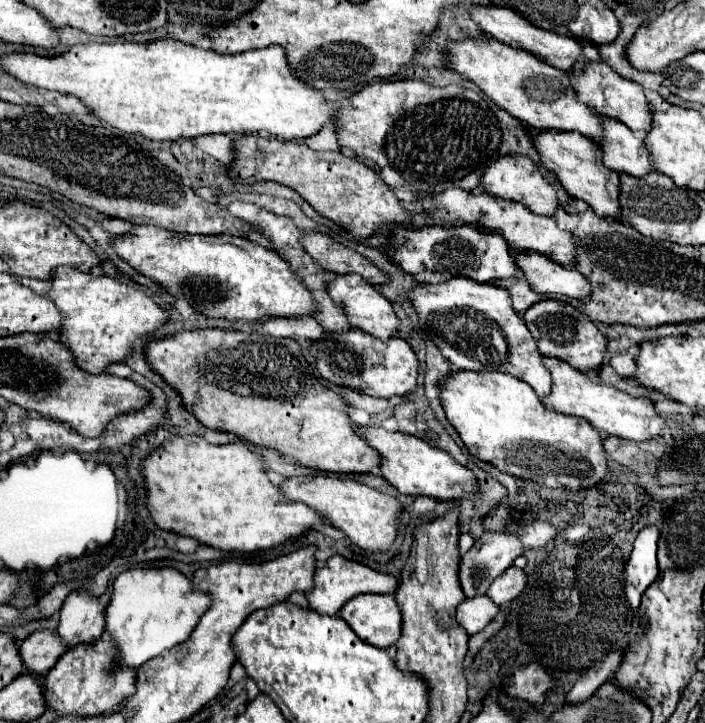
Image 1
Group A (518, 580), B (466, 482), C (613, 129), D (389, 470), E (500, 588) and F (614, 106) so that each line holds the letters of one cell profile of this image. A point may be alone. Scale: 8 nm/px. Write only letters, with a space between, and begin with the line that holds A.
A E
B D
C
F

